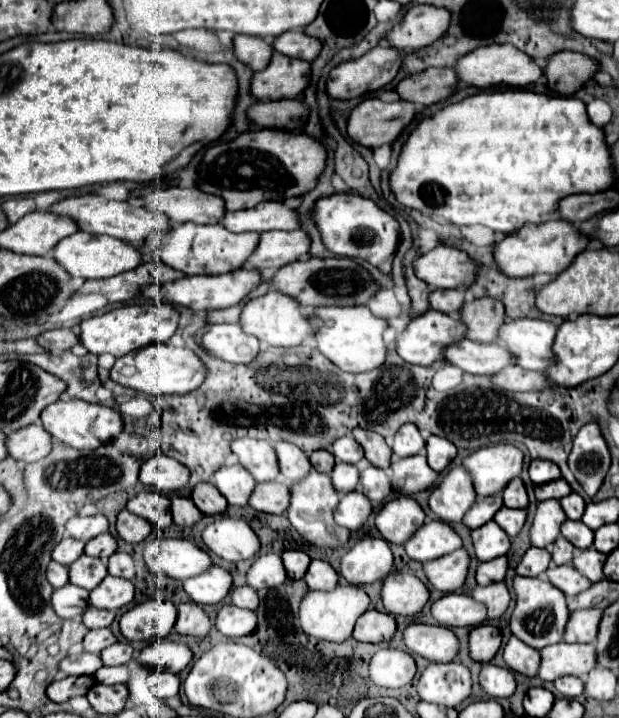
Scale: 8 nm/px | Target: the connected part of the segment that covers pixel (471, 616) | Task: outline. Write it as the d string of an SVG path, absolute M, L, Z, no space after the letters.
M465 593L443 595L433 603L431 613L437 623L445 627L477 627L487 621L487 609L483 603Z

